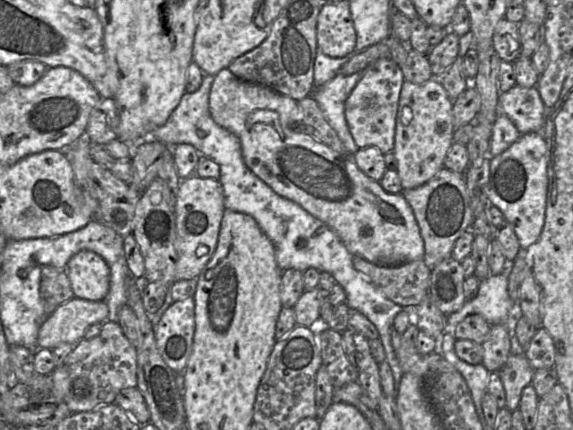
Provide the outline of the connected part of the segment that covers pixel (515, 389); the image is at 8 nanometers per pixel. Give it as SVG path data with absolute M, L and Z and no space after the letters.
M510 353L505 364L496 372L500 375L506 394L505 407L511 412L520 405L522 392L531 385L535 369L531 366L525 354Z

